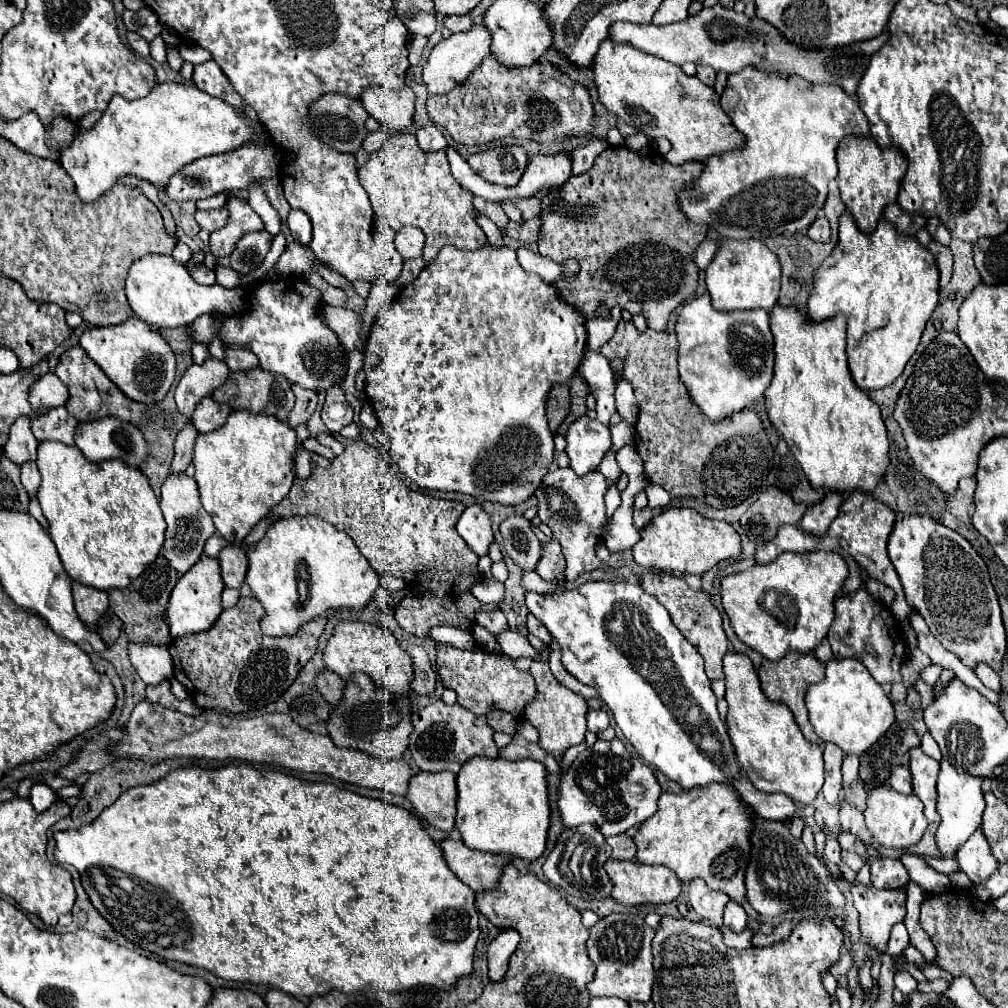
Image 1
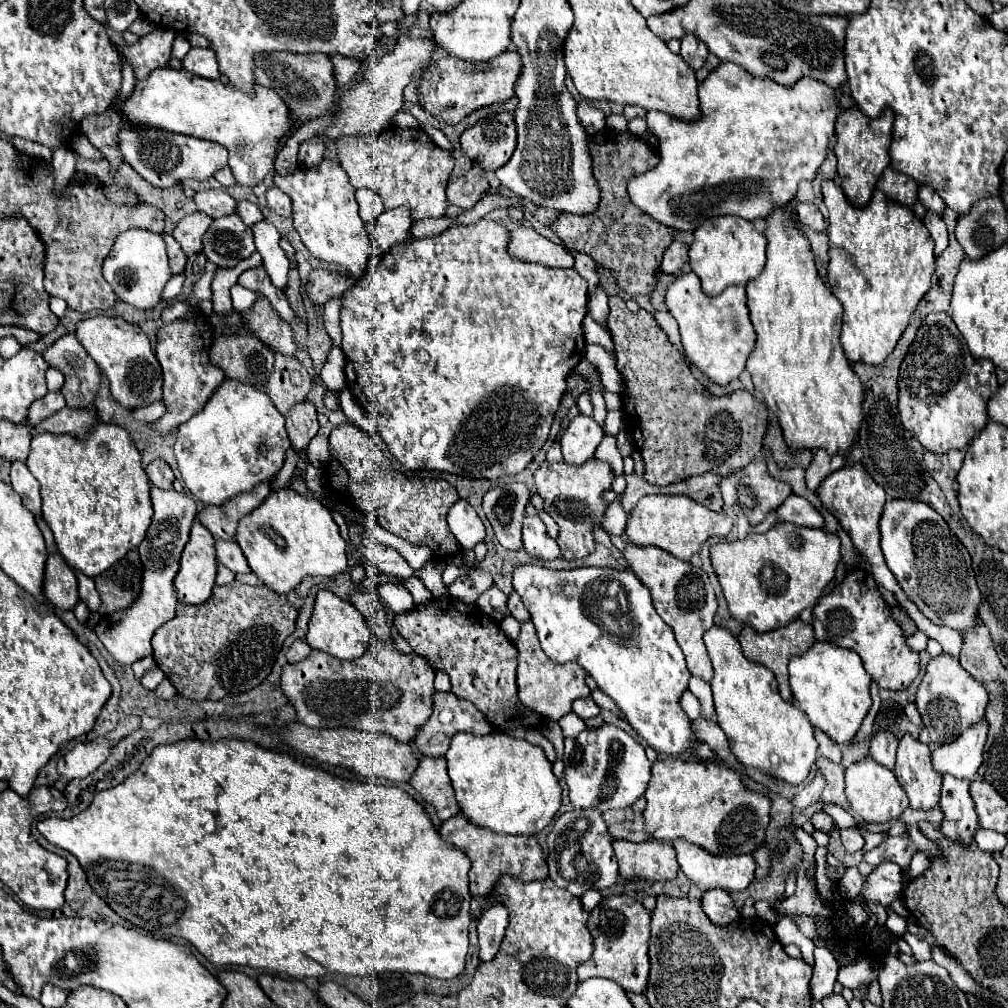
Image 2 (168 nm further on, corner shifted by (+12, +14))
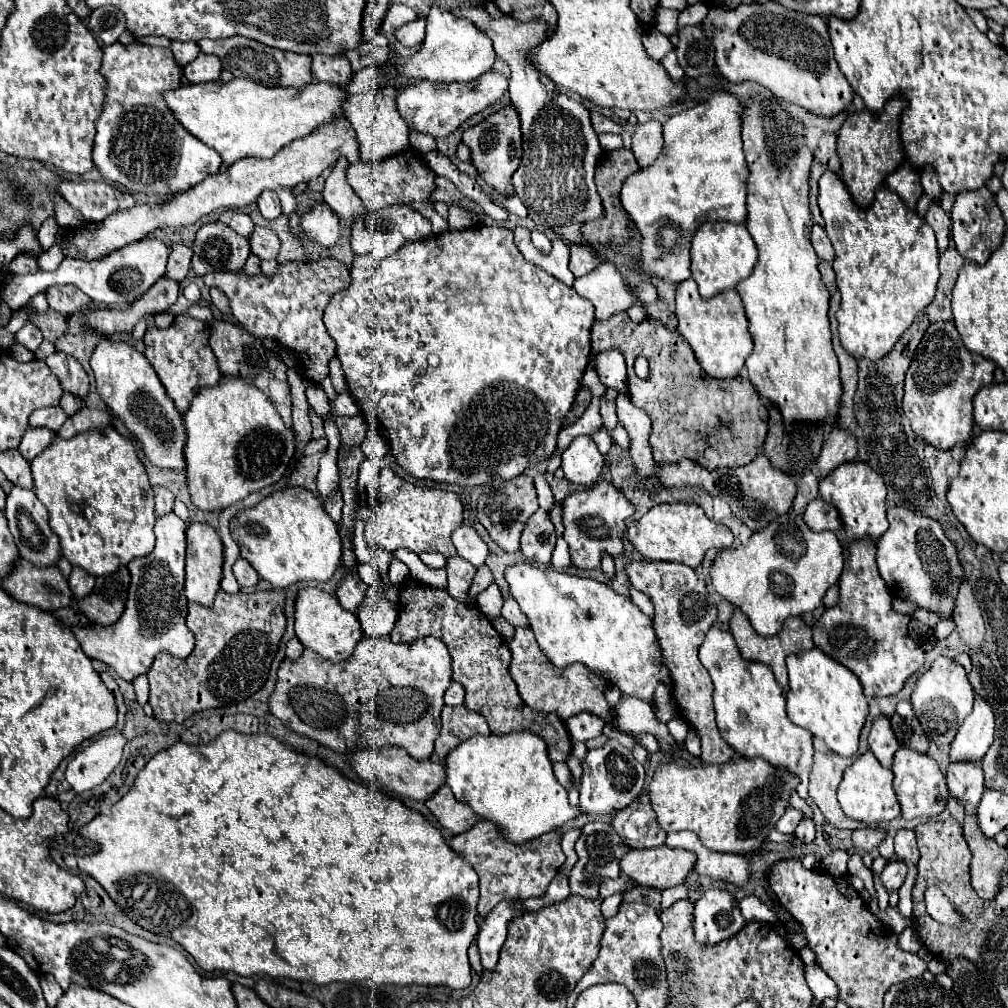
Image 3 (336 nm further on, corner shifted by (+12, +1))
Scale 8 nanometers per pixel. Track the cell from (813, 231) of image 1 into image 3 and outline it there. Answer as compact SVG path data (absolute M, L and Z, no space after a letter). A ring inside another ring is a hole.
M813 226L813 232L811 232L811 242L813 242L813 248L817 252L817 256L821 260L833 260L833 246L825 234L825 230L821 226Z

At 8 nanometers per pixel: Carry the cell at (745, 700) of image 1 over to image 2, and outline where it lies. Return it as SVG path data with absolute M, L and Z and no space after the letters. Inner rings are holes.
M711 627L705 633L703 641L707 645L707 651L709 651L709 657L713 661L713 669L715 669L711 689L713 689L713 699L715 699L717 723L723 729L723 733L727 735L733 755L745 767L759 769L761 773L773 775L783 783L799 785L801 781L805 781L805 777L809 775L809 771L811 771L811 767L815 765L815 759L817 759L817 741L813 737L813 727L809 725L807 715L803 711L799 711L793 703L787 703L785 699L781 699L775 675L765 665L751 663L749 659L745 659L745 655L741 653L739 641L731 635L729 629Z

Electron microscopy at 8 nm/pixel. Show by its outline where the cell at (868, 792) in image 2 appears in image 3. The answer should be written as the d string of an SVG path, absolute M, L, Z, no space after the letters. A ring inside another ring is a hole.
M867 750L851 766L847 766L847 770L843 772L843 780L837 788L837 800L839 800L843 812L849 818L863 820L863 822L869 822L869 824L893 820L901 812L897 796L893 792L893 774L891 774L889 768L883 768L877 762L877 758L873 756L871 750Z

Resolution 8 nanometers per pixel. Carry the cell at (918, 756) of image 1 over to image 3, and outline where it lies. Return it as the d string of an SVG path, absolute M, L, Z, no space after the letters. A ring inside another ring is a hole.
M899 748L893 756L893 766L891 766L895 780L893 780L893 788L901 806L901 816L905 820L913 820L919 816L937 816L943 812L947 800L949 800L949 790L945 784L945 776L939 770L937 762L933 758L929 758L927 754L919 754L911 748Z

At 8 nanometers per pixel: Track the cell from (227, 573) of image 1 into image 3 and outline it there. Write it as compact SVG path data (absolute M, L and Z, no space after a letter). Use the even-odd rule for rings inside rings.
M237 558L237 562L233 564L233 574L241 588L253 588L259 582L259 576L255 574L255 570L251 570L249 562L243 562L243 558Z

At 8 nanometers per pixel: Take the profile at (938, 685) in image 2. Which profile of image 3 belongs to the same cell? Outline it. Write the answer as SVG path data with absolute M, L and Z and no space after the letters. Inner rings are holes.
M947 656L935 658L931 668L915 680L915 690L911 692L911 704L915 716L919 718L929 740L933 740L939 746L953 742L959 724L963 724L965 716L969 716L973 710L973 698L975 694L963 666Z

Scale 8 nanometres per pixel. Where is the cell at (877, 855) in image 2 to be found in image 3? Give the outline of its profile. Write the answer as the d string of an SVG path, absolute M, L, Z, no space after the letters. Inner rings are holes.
M899 830L895 834L895 854L899 860L905 860L907 866L917 864L919 848L917 848L917 838L913 830Z

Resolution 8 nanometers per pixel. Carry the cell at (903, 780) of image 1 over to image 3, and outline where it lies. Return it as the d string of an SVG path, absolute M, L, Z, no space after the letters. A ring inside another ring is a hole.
M879 714L873 720L871 732L869 732L869 748L875 754L875 758L881 762L881 766L891 768L893 764L893 754L899 750L899 742L891 730L889 716Z

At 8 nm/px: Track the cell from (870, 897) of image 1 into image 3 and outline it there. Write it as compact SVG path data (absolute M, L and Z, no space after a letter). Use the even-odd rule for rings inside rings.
M897 858L895 860L891 860L887 866L885 866L885 870L883 870L883 874L881 874L881 882L885 884L885 888L891 892L891 890L899 890L899 886L903 884L903 880L905 880L905 874L907 874L907 866L903 866L903 862L897 862Z

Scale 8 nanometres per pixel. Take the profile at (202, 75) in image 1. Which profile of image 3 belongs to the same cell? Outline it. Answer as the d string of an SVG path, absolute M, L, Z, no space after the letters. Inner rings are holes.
M203 52L185 66L185 78L193 84L219 80L219 74L221 74L221 60L217 56L203 54Z

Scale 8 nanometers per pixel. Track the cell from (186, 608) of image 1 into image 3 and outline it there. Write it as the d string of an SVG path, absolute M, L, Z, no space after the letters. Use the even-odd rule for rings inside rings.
M191 522L187 526L187 560L185 560L185 596L189 602L211 606L223 578L223 542L215 528L207 522Z

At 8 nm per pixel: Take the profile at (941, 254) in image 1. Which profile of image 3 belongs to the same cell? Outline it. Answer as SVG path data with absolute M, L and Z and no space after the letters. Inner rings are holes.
M931 204L927 214L925 214L925 220L937 234L937 248L939 248L939 252L947 250L947 246L949 246L949 232L951 232L951 218L947 216L947 212L941 206Z

